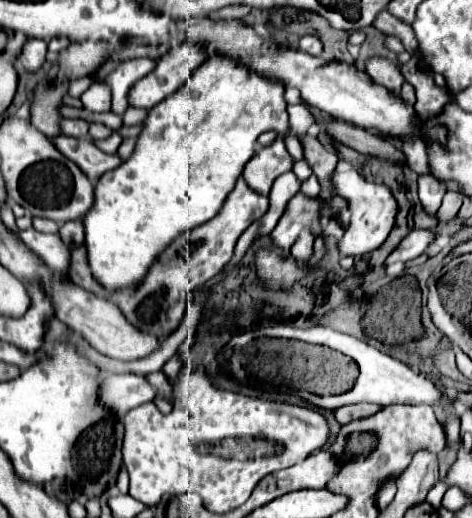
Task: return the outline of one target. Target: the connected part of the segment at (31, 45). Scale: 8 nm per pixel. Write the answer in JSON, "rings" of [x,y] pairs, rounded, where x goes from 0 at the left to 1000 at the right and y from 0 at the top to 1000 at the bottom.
{"rings":[[[59,75],[42,98],[42,122],[55,137],[81,137],[97,118],[97,79],[93,75]]]}

